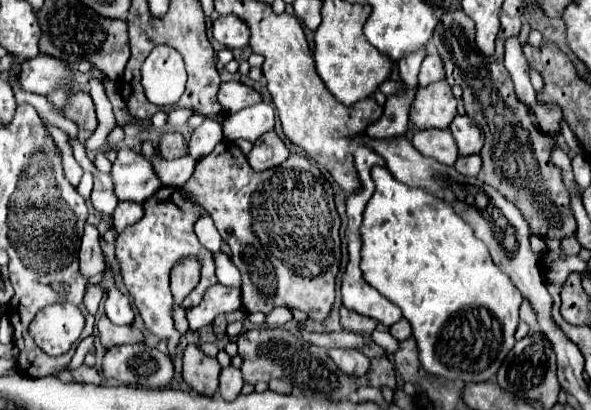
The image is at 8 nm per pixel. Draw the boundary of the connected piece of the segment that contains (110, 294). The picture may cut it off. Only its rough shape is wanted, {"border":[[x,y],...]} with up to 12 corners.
{"border":[[105,264],[105,316],[113,324],[133,322],[131,302]]}

